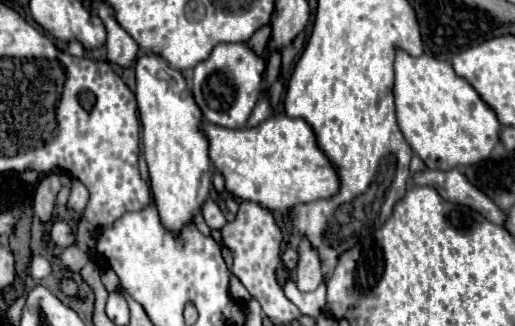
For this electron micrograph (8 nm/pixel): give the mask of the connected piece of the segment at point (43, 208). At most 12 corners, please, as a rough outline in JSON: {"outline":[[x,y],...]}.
{"outline":[[60,176],[40,180],[34,194],[34,212],[46,226],[52,222]]}

